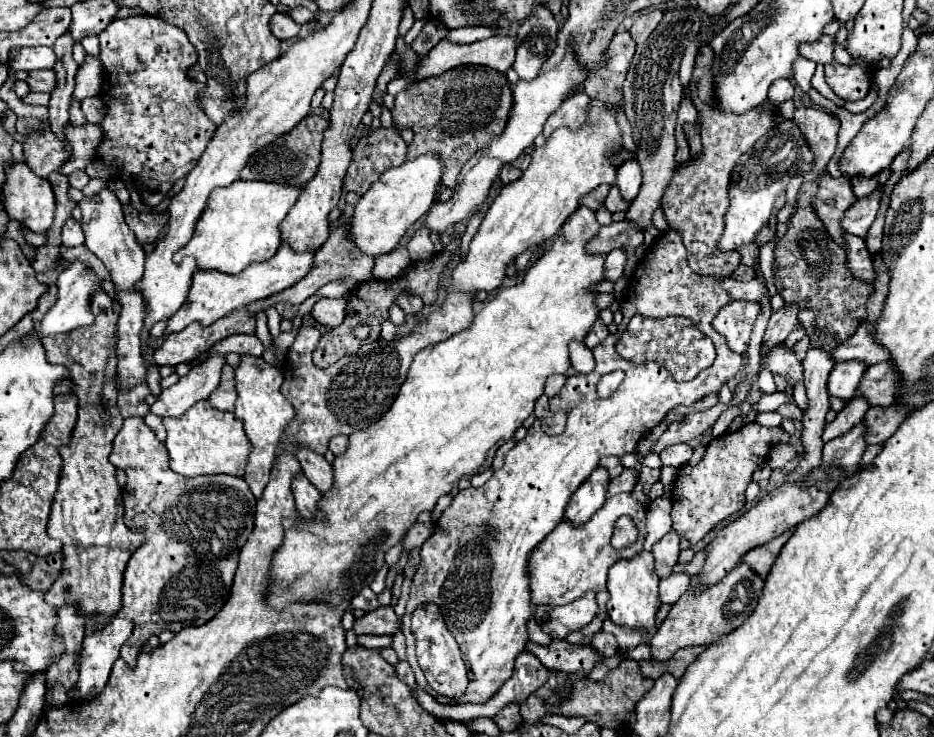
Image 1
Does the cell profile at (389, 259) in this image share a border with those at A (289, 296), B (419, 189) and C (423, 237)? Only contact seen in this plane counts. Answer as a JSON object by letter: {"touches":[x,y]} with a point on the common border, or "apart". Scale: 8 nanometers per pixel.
{"A":{"touches":[373,266]},"B":{"touches":[385,253]},"C":{"touches":[408,253]}}

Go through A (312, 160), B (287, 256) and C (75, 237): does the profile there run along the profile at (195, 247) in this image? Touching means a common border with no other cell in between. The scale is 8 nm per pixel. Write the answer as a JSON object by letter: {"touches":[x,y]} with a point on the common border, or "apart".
{"A":{"touches":[270,182]},"B":{"touches":[245,267]},"C":"apart"}

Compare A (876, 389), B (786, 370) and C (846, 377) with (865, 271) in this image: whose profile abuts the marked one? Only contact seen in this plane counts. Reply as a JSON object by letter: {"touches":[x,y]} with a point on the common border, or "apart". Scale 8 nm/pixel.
{"A":"apart","B":"apart","C":"apart"}

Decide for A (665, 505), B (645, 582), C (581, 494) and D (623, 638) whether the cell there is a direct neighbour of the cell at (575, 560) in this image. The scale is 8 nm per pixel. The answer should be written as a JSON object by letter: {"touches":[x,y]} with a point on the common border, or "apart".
{"A":{"touches":[645,529]},"B":{"touches":[616,562]},"C":{"touches":[588,520]},"D":"apart"}

